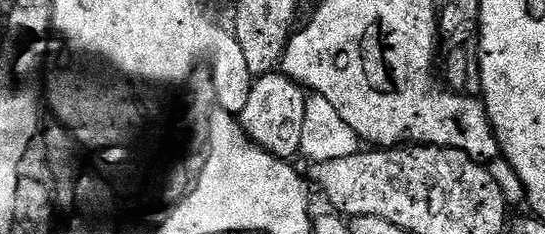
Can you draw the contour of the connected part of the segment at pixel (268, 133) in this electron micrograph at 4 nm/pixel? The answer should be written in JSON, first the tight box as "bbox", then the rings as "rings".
{"bbox":[239,73,309,160],"rings":[[[283,73],[259,76],[252,84],[250,101],[239,115],[240,124],[246,128],[255,142],[271,155],[280,159],[291,160],[300,155],[302,145],[302,125],[306,122],[306,107],[309,96],[305,88]]]}

